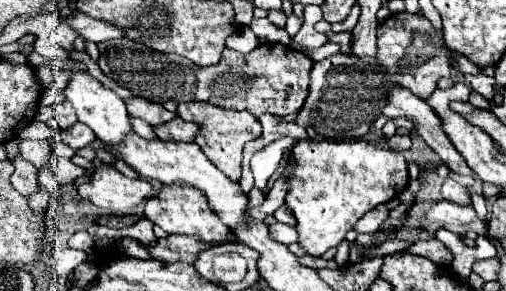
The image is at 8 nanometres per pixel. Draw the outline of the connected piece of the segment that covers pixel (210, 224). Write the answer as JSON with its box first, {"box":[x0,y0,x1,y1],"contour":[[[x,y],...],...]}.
{"box":[144,184,230,244],"contour":[[[164,184],[154,196],[148,198],[144,206],[144,216],[158,224],[162,230],[168,234],[186,234],[186,236],[198,236],[204,242],[214,242],[214,244],[224,244],[226,236],[230,232],[228,226],[224,226],[222,220],[218,220],[216,212],[212,212],[208,198],[200,194],[198,188],[184,186],[184,184]]]}

